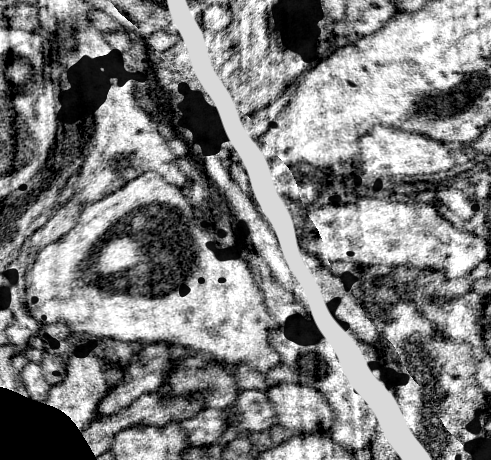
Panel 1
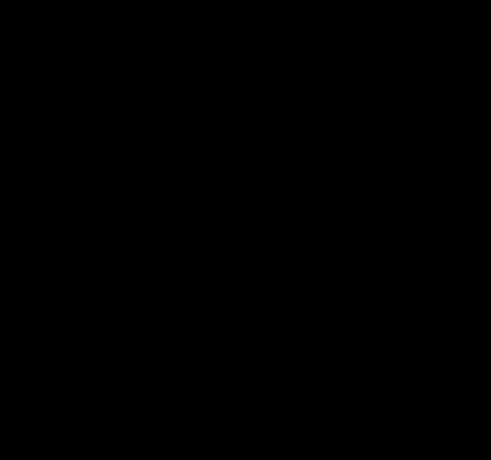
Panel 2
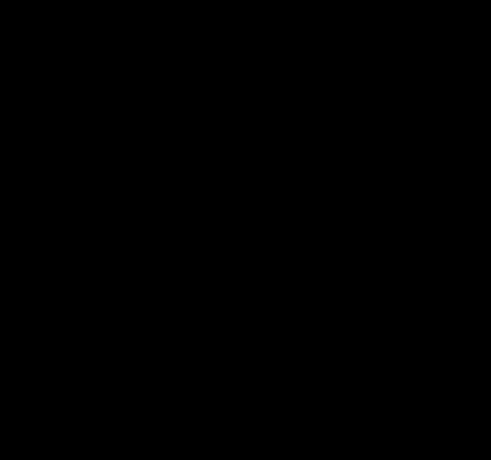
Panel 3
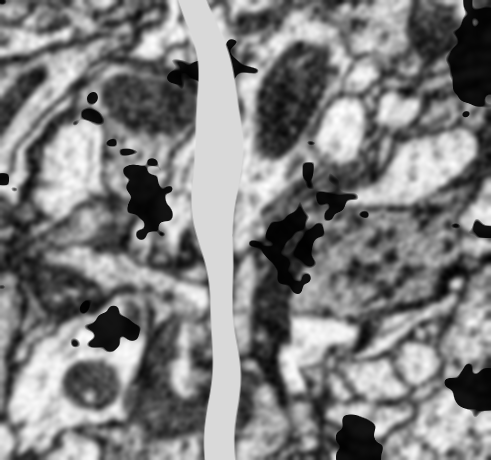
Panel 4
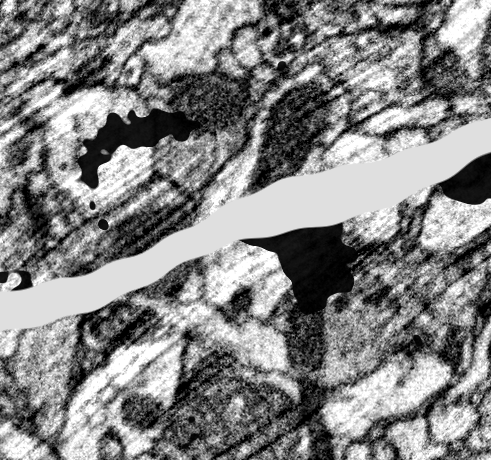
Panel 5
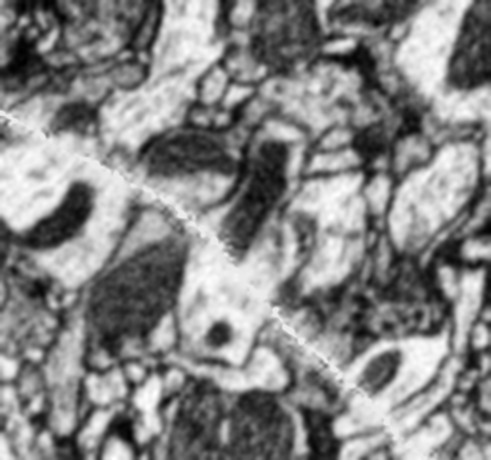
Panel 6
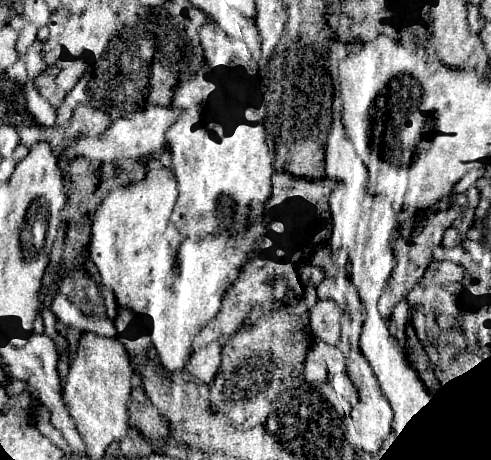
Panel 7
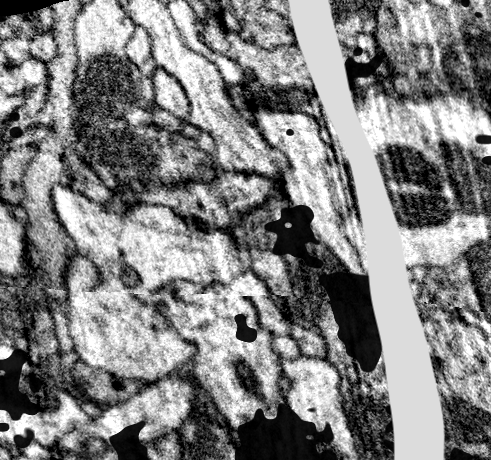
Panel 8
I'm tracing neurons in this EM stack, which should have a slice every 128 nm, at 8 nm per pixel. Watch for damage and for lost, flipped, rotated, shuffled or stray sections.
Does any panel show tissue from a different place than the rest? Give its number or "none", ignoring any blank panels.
none

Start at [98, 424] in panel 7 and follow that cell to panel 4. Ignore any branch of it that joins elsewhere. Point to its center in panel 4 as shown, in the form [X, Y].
[422, 165]

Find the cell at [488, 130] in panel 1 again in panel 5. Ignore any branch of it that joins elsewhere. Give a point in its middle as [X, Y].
[370, 104]

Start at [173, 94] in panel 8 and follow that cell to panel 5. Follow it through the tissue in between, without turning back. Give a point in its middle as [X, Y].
[246, 52]

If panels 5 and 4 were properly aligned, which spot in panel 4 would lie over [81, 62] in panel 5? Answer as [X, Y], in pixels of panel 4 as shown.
[35, 60]

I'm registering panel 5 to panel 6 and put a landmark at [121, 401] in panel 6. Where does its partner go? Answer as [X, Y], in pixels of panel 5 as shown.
[123, 370]

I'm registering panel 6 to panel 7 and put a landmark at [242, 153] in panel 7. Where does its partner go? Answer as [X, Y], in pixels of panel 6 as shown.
[200, 305]

